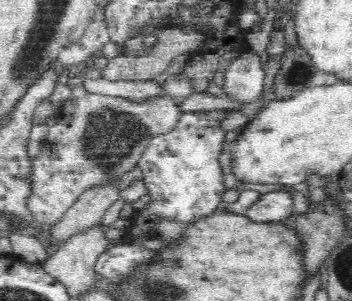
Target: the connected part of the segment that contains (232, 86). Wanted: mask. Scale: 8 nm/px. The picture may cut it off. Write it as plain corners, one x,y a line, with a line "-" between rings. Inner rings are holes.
254,53
244,54
229,63
219,85
225,93
224,97
252,103
263,93
265,75
259,56

